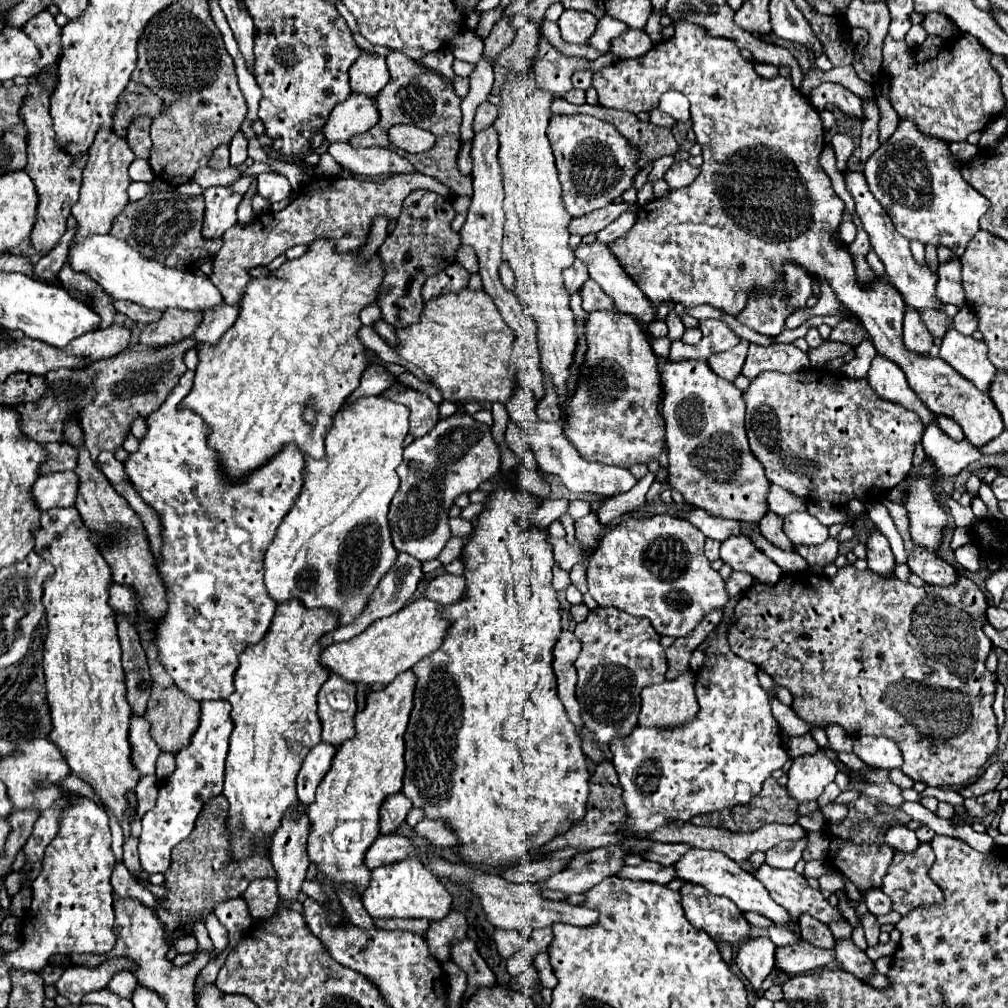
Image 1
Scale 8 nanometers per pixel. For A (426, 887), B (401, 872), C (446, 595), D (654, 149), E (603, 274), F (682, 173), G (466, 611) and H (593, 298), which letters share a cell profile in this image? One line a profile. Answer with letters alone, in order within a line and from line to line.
A B
C
D
E
F
G
H

